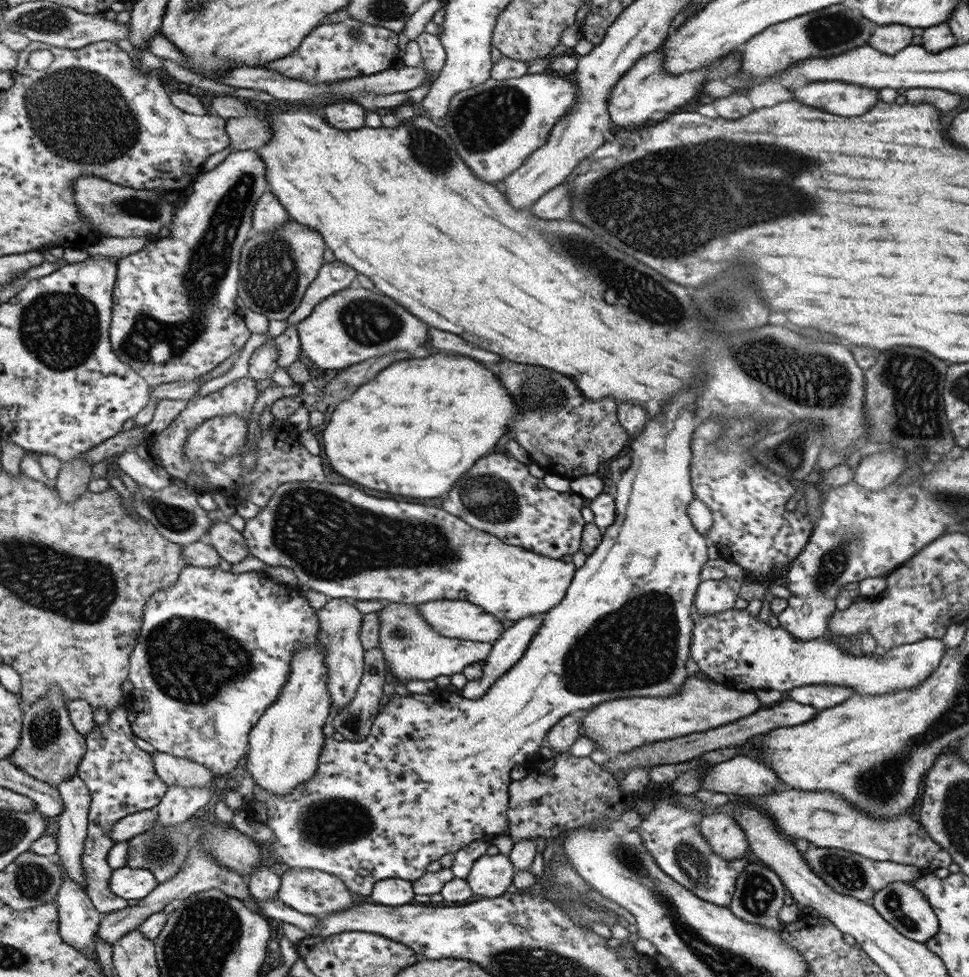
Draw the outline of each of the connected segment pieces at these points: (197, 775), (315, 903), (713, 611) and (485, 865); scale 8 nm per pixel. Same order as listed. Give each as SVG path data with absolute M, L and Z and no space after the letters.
M160 751L154 752L154 763L157 774L168 786L202 787L216 775L203 764Z
M289 869L280 876L280 887L276 891L276 899L286 906L302 912L302 914L320 917L330 913L349 909L356 905L352 897L352 891L337 875L322 872L316 869Z
M706 580L698 586L694 608L698 615L710 617L734 609L739 598L740 583L723 580Z
M504 854L482 856L474 861L470 874L465 878L474 891L474 898L496 898L502 896L509 886L516 870L512 861Z

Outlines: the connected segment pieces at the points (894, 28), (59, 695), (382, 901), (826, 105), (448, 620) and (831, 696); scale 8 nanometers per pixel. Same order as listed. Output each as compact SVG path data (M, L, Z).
M898 24L876 27L870 35L869 45L884 54L896 54L912 44L913 29Z
M56 684L50 686L46 698L26 705L21 744L17 747L17 752L12 754L14 766L52 787L57 787L66 778L72 778L77 774L78 764L81 764L84 752L88 748L88 742L84 742L84 735L77 730L70 718L68 706L62 688L58 688Z
M385 878L374 884L370 898L379 905L402 906L414 903L414 895L412 882L401 878Z
M812 82L804 88L796 90L796 96L812 108L822 108L826 112L838 114L838 116L858 116L864 114L866 110L870 110L874 104L878 104L878 90L870 90L864 86L856 86L856 84L846 84L846 82Z
M432 601L417 606L434 631L447 638L494 645L503 634L502 621L468 601Z
M832 684L806 685L788 691L790 699L818 708L820 711L842 704L854 694L854 690L850 687Z

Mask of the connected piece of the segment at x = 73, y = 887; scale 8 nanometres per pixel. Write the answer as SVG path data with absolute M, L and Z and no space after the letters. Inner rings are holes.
M57 854L49 858L62 871L62 886L54 900L60 911L61 934L66 943L77 947L82 954L96 960L96 944L94 935L97 934L102 915L80 884L76 884L64 870Z

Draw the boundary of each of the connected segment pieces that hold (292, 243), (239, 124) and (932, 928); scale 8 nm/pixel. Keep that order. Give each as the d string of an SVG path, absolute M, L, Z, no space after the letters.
M292 218L277 230L252 234L241 250L240 258L239 295L244 306L268 320L286 320L293 316L304 300L306 290L317 280L327 248L320 232Z
M258 116L227 119L226 133L230 137L228 147L232 151L258 150L264 144L268 144L270 137L273 136L269 122L263 118L258 118Z
M890 882L872 897L870 903L886 922L889 922L902 936L910 938L910 940L928 943L934 934L938 934L940 931L939 919L926 900L926 896L907 882Z

